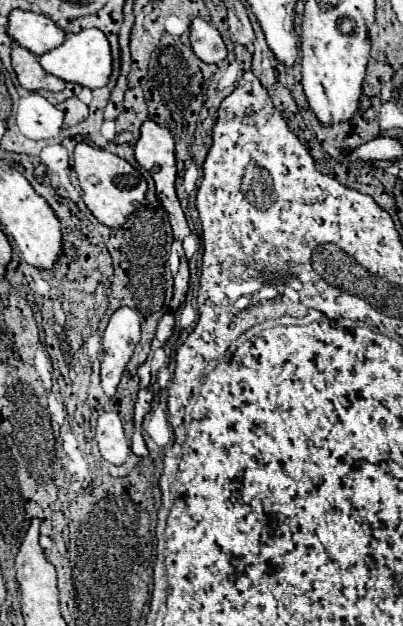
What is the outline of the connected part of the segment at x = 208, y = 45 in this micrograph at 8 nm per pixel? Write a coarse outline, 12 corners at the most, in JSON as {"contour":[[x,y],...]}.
{"contour":[[193,19],[189,39],[205,63],[219,63],[227,49],[219,31]]}

